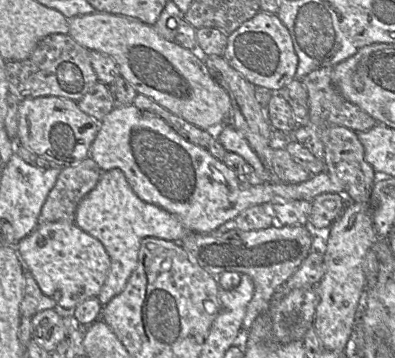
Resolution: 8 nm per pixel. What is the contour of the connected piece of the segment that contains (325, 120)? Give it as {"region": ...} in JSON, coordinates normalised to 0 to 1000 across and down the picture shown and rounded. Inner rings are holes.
{"region":[[[841,184],[795,196],[770,212],[762,226],[780,260],[782,341],[770,352],[752,352],[739,374],[744,391],[775,411],[797,439],[823,439],[820,405],[810,372],[835,352],[868,352],[899,369],[922,369],[944,358],[954,338],[899,291],[876,279],[841,229]]]}

